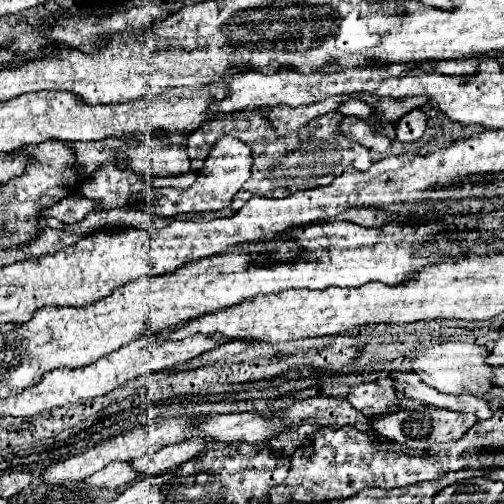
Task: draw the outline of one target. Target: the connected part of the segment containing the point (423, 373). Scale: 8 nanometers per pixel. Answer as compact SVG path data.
M446 342L446 344L438 344L428 348L426 352L418 354L414 358L414 372L420 374L420 378L444 392L444 394L472 394L472 396L482 396L494 390L492 384L492 376L494 376L494 368L490 368L486 364L486 354L490 354L486 350L486 346L478 346L478 344L468 344L468 342Z

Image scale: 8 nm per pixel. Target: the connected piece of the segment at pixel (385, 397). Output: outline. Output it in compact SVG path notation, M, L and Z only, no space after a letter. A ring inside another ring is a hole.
M376 382L360 384L360 386L352 388L348 394L348 402L356 410L360 410L368 416L390 414L392 408L396 406L396 400L398 400L398 394L394 388L382 388Z

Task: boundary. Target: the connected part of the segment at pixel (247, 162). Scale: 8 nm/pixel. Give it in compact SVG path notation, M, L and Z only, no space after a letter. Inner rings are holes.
M222 136L210 148L210 154L208 154L202 170L196 172L196 182L190 188L180 190L176 202L154 198L154 204L150 204L150 202L142 202L142 194L130 194L128 206L142 208L144 212L150 212L150 214L156 214L156 216L178 216L178 214L198 214L198 212L206 212L206 210L222 210L222 208L230 206L232 196L248 180L250 166L252 166L250 148L244 142L240 142L232 136Z

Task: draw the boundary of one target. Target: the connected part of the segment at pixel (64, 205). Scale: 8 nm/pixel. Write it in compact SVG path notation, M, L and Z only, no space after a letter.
M68 196L46 210L46 216L54 216L64 224L80 222L88 212L94 210L94 202L82 198L82 196Z

